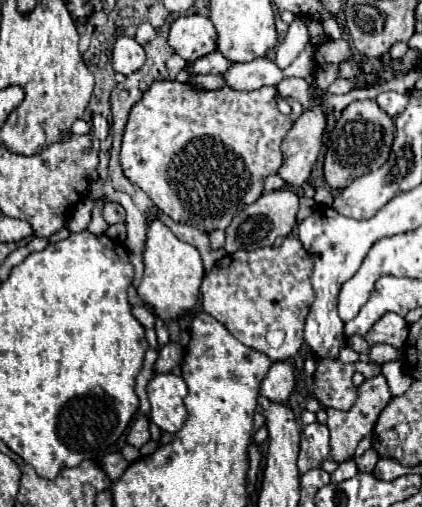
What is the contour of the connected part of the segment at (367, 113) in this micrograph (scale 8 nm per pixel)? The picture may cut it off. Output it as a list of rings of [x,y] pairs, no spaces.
[[[355,100],[351,102],[337,120],[325,152],[325,182],[333,190],[343,190],[351,180],[381,168],[387,162],[391,144],[395,138],[393,118],[379,108],[375,100]]]

